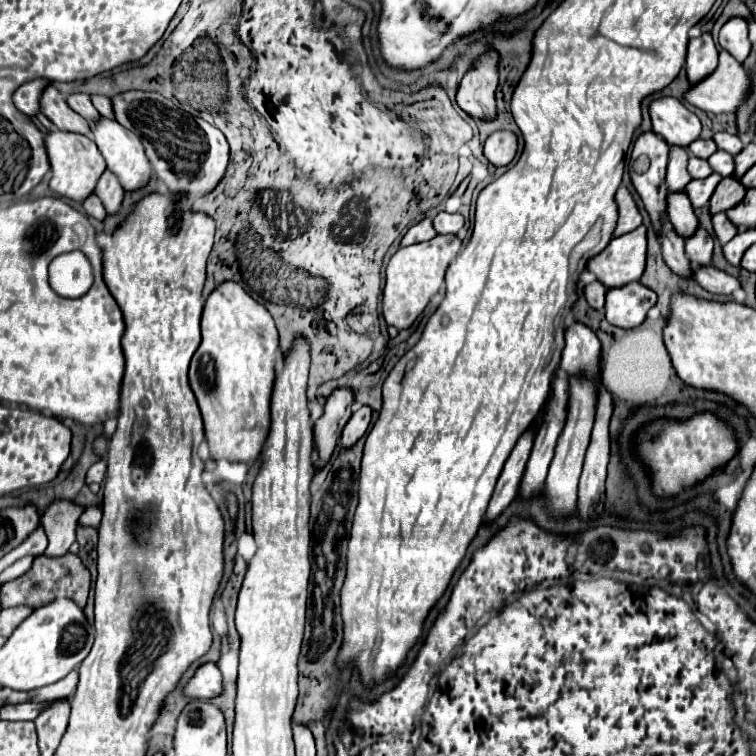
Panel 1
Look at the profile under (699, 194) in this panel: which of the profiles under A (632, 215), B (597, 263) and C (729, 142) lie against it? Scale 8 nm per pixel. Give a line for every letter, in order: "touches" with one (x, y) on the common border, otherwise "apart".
A: apart
B: apart
C: apart

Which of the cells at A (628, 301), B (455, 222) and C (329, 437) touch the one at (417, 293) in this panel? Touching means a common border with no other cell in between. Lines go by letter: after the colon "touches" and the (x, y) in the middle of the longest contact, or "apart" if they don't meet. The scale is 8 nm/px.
A: apart
B: touches (446, 233)
C: apart

